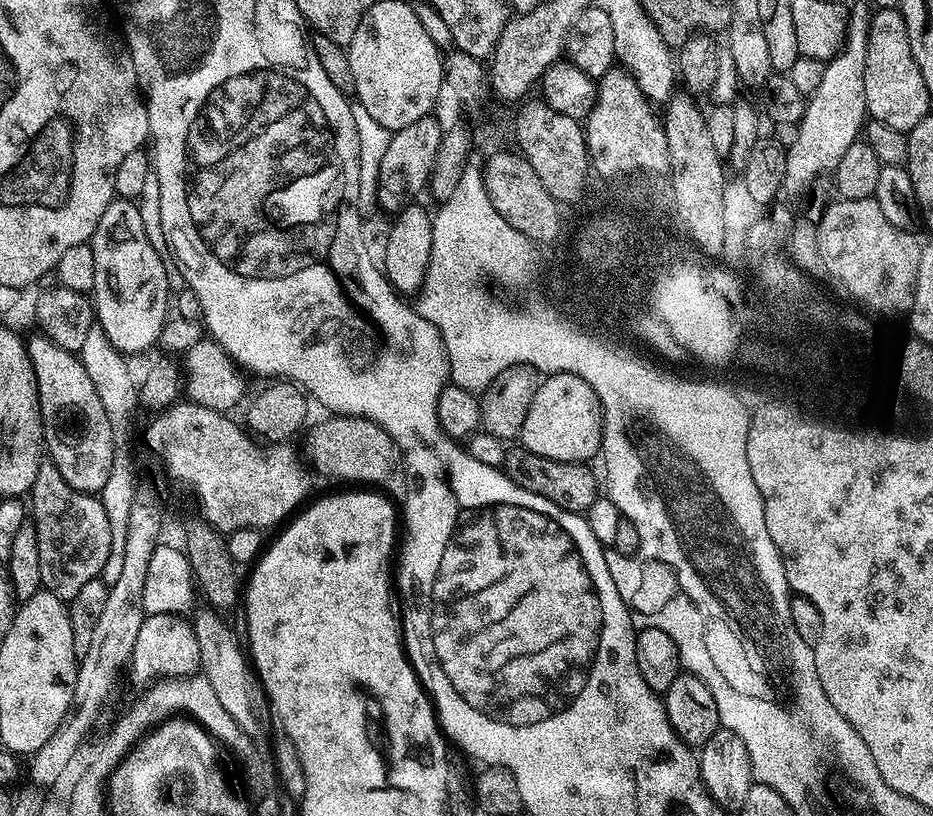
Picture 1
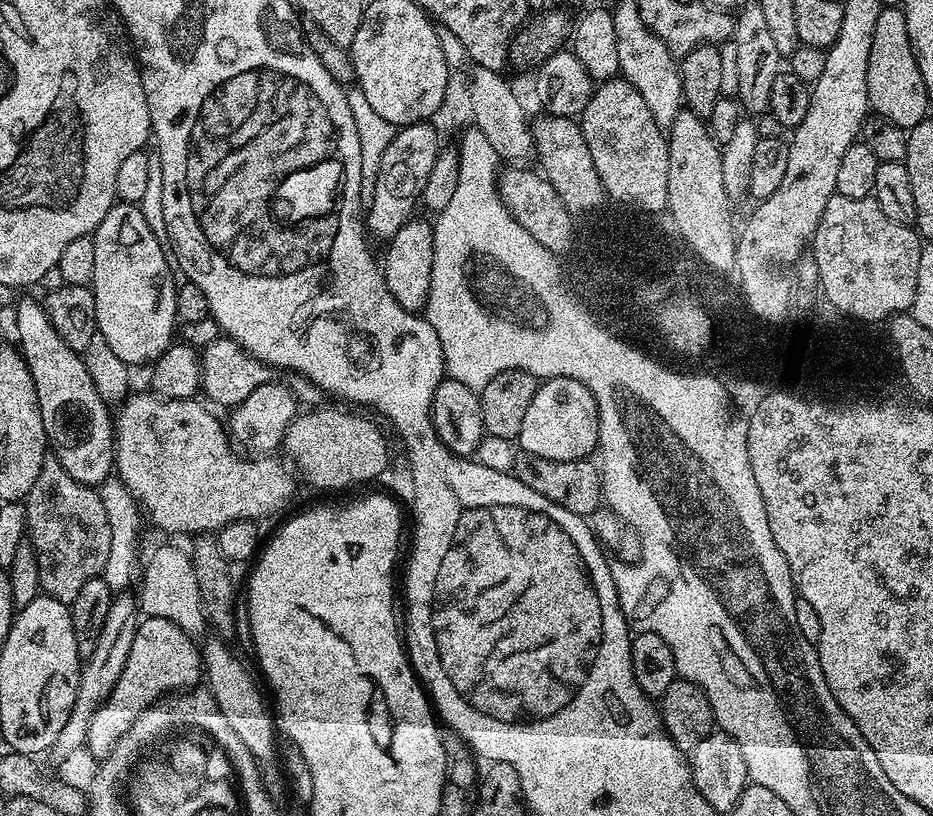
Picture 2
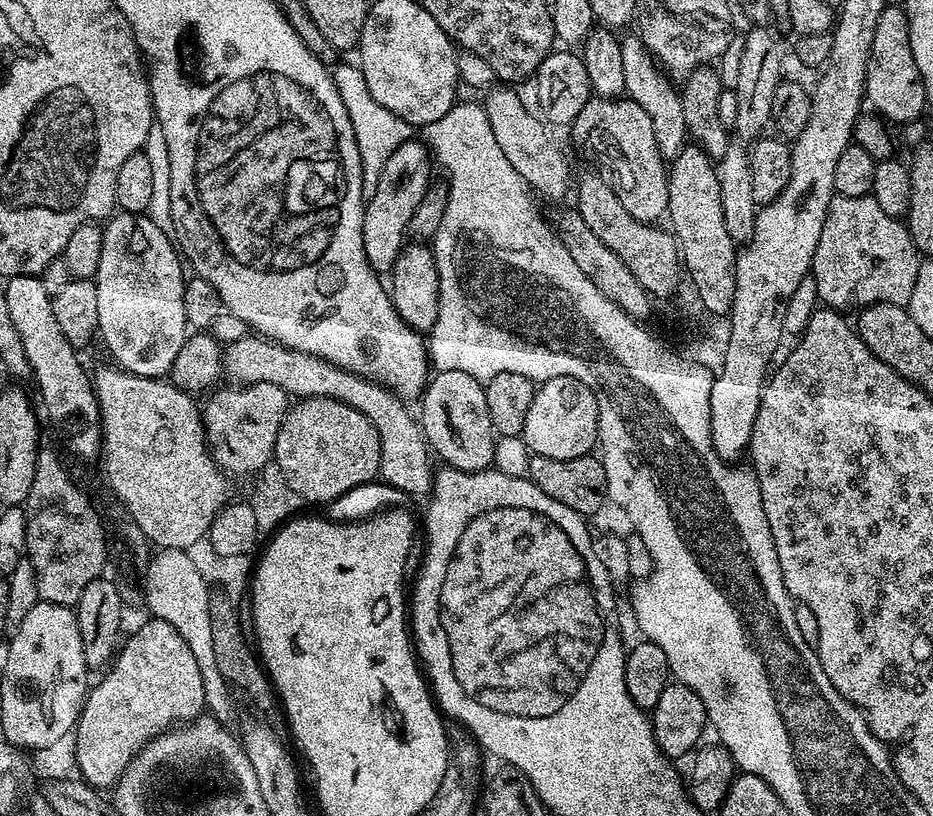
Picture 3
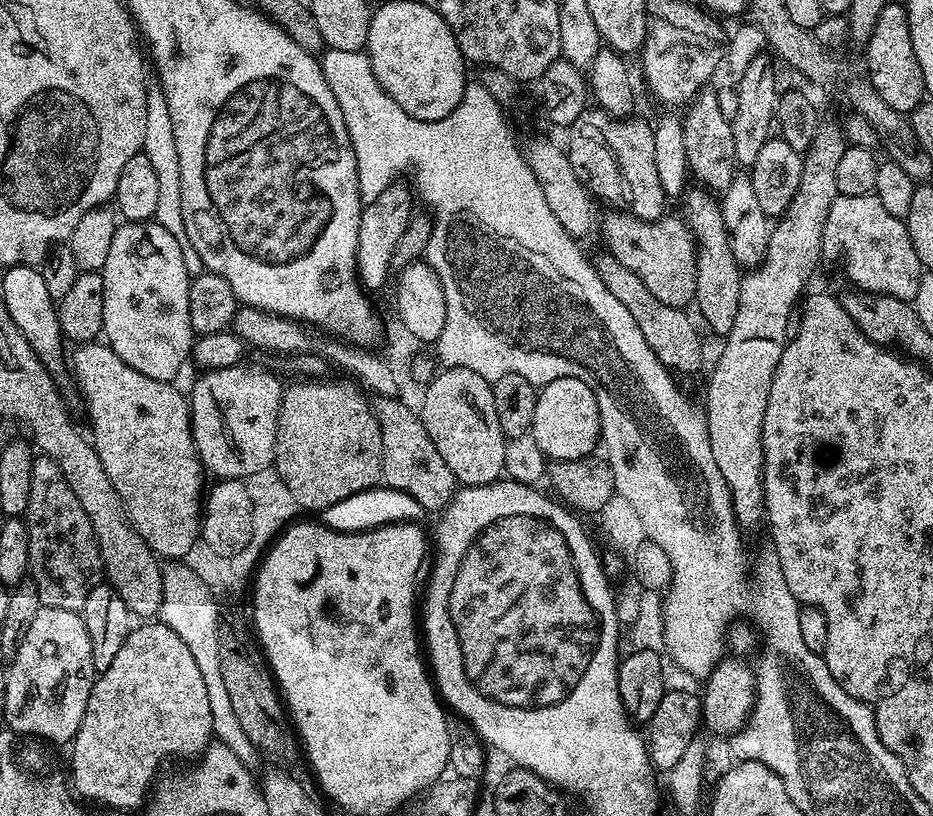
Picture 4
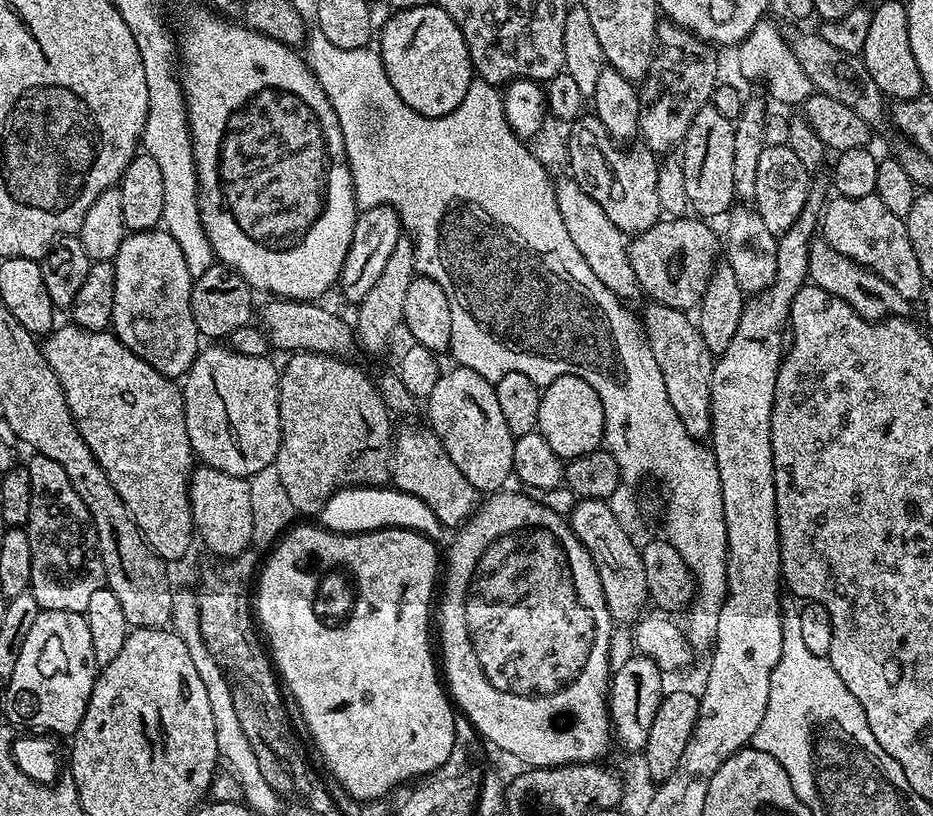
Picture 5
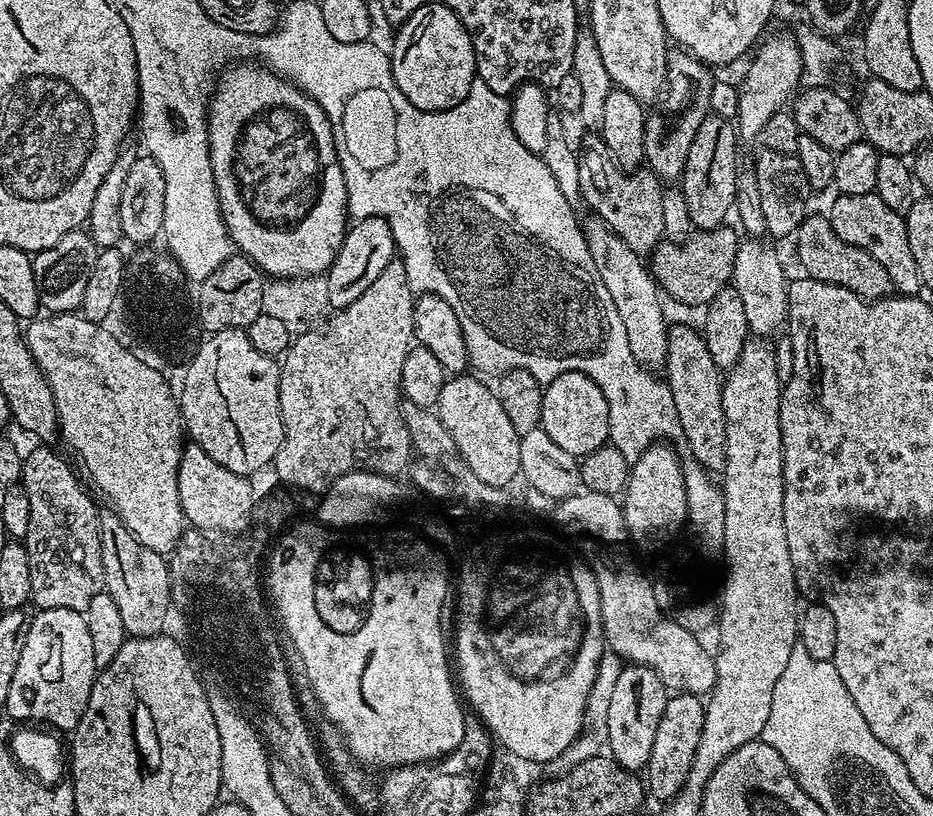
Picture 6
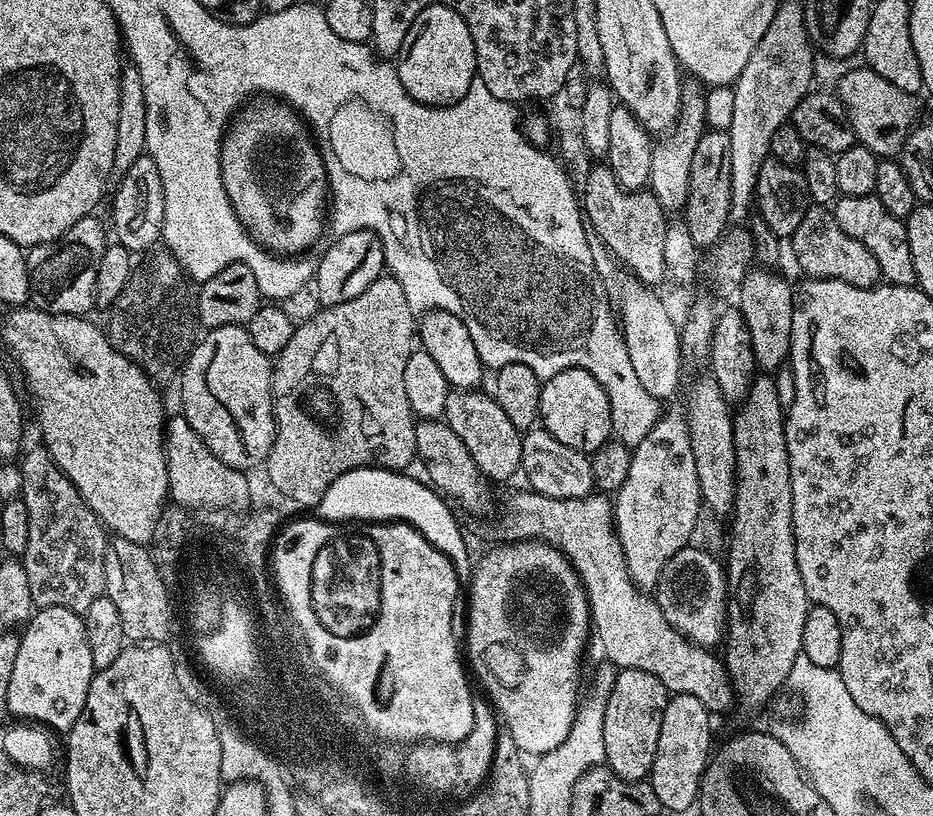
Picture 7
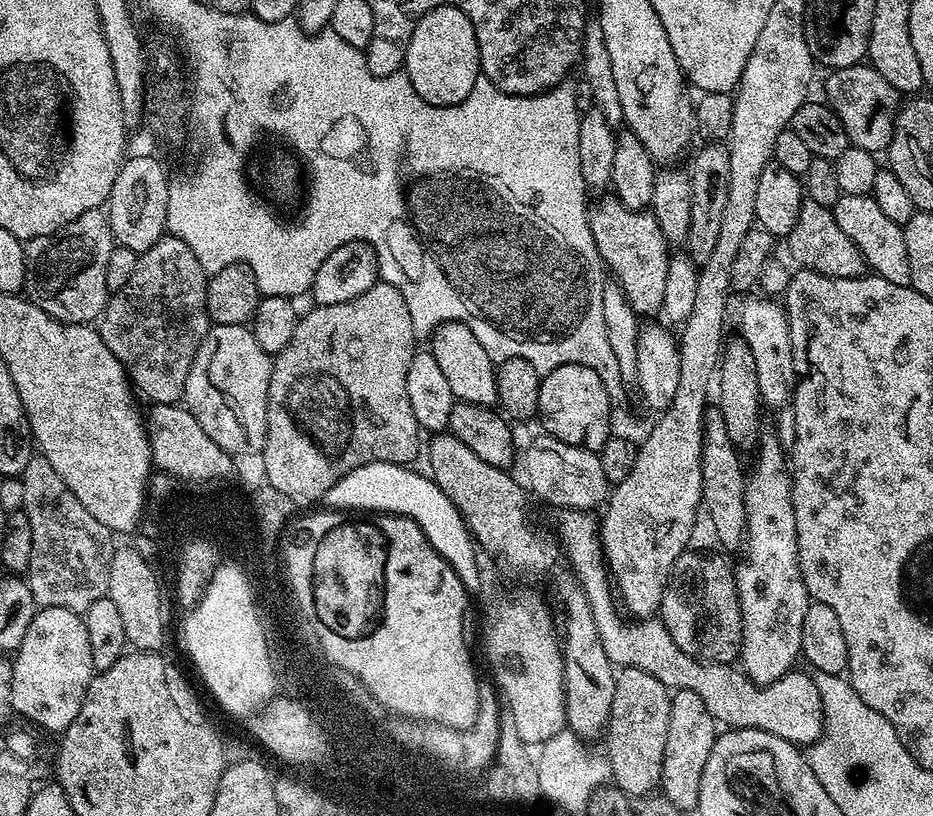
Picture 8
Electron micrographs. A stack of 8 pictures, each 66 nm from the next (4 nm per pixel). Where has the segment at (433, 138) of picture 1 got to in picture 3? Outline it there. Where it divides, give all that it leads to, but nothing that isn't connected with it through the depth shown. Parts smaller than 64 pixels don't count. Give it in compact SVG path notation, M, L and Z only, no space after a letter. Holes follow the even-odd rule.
M419 138L402 142L382 166L377 190L364 205L362 222L362 246L366 250L370 266L377 274L391 273L394 262L406 243L410 217L414 215L414 210L418 210L418 202L422 202L422 194L426 194L428 185L433 183L432 168L434 169L434 160L430 149Z

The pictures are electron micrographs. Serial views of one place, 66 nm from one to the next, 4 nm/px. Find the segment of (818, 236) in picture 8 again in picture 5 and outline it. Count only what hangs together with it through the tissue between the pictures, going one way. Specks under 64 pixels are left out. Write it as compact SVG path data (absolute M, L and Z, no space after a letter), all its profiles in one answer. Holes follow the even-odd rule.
M813 238L808 247L808 280L842 298L844 302L851 306L863 318L869 322L886 320L890 316L908 316L911 308L914 308L913 301L902 298L886 278L874 274L866 266L846 258L846 254L840 254L822 238Z

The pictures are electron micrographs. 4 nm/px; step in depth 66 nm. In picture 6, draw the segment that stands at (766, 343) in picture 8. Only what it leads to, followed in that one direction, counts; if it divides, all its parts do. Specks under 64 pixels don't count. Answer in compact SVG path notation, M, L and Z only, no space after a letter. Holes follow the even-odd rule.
M756 238L741 239L738 254L734 254L734 270L731 287L738 290L742 306L746 310L749 333L756 338L768 338L779 333L788 319L789 277L784 277L784 264L772 248L763 248Z

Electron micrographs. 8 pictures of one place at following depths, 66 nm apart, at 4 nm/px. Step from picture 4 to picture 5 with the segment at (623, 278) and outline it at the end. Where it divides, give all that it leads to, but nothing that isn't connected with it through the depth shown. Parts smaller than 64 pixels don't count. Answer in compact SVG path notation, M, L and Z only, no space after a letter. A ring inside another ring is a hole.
M655 302L649 303L642 316L642 330L648 341L648 348L662 370L662 382L666 382L666 394L674 414L682 418L686 434L695 440L707 441L712 435L712 407L710 406L710 384L714 353L702 342L702 334L689 313Z

